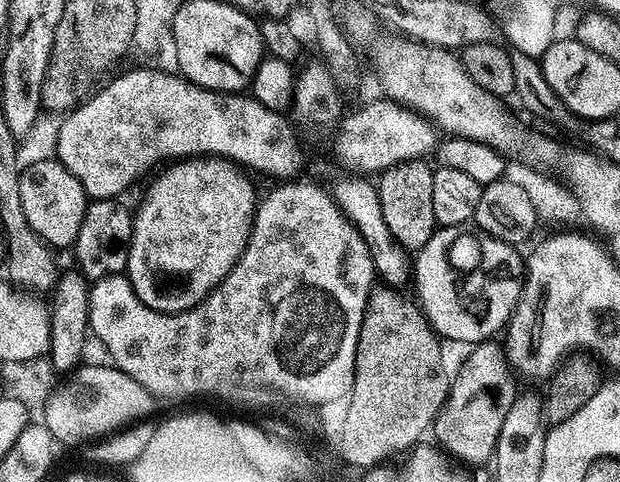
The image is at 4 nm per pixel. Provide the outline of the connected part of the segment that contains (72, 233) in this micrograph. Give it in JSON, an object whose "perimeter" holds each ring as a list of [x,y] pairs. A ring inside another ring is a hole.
{"perimeter":[[[54,157],[43,158],[32,166],[24,165],[20,176],[21,203],[29,228],[51,248],[74,247],[77,232],[81,232],[81,220],[87,211],[87,193],[81,188],[77,176],[69,172]]]}

